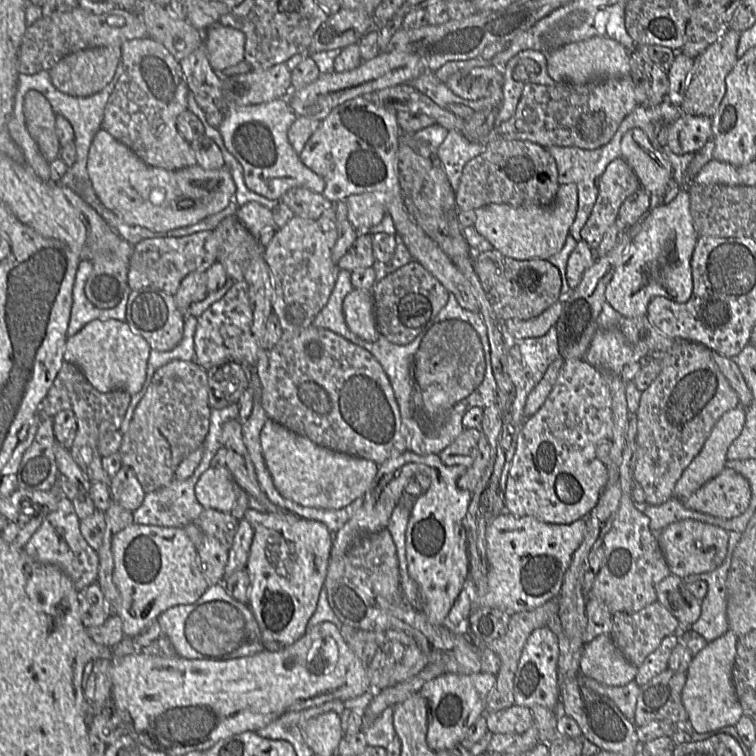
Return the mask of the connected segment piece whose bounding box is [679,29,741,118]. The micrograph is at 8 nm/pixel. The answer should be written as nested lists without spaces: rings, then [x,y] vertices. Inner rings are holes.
[[[728,29],[696,58],[694,73],[679,107],[681,113],[713,118],[726,93],[726,76],[738,60],[737,50],[740,36],[740,31]]]

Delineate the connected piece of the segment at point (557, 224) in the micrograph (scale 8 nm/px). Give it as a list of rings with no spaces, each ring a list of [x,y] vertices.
[[[575,183],[559,186],[556,198],[549,206],[515,207],[508,204],[488,204],[476,210],[474,227],[494,249],[518,260],[548,259],[559,252],[570,235],[578,208],[578,188]]]

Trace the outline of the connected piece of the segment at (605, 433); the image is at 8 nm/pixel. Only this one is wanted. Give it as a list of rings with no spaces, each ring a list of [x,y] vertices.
[[[568,358],[557,376],[557,380],[540,409],[524,422],[516,443],[516,449],[512,458],[511,468],[505,487],[505,505],[509,513],[518,516],[531,515],[544,522],[553,524],[569,524],[588,514],[597,505],[601,493],[608,481],[608,468],[602,463],[596,455],[596,447],[603,439],[612,439],[613,437],[613,414],[612,414],[612,398],[609,387],[604,379],[601,370],[587,362],[585,359]]]

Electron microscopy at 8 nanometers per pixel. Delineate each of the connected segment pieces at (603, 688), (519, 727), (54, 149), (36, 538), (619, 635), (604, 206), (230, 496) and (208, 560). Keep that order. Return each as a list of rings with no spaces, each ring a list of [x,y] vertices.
[[[591,678],[584,679],[584,685],[610,698],[619,710],[631,721],[635,716],[636,704],[641,686],[632,680],[624,686],[603,685]]]
[[[513,705],[484,716],[487,729],[493,734],[522,734],[534,725],[531,709],[526,706]]]
[[[29,90],[24,99],[25,124],[47,161],[56,159],[61,145],[56,133],[56,115],[47,98],[37,90]]]
[[[61,497],[56,508],[43,518],[41,525],[23,548],[34,560],[60,568],[71,579],[78,592],[96,583],[99,568],[98,553],[83,538],[80,522],[72,500]]]
[[[656,601],[636,612],[613,613],[610,635],[624,656],[638,667],[660,646],[664,638],[674,634],[678,625],[678,619]]]
[[[621,156],[608,164],[598,185],[598,196],[580,236],[596,250],[607,230],[616,223],[625,200],[641,188],[640,181]]]
[[[210,467],[196,483],[195,495],[204,509],[230,513],[236,503],[237,488],[240,487],[227,467]]]
[[[205,533],[201,538],[201,545],[196,549],[202,573],[209,585],[221,583],[229,559],[229,549],[224,548],[216,538]]]

